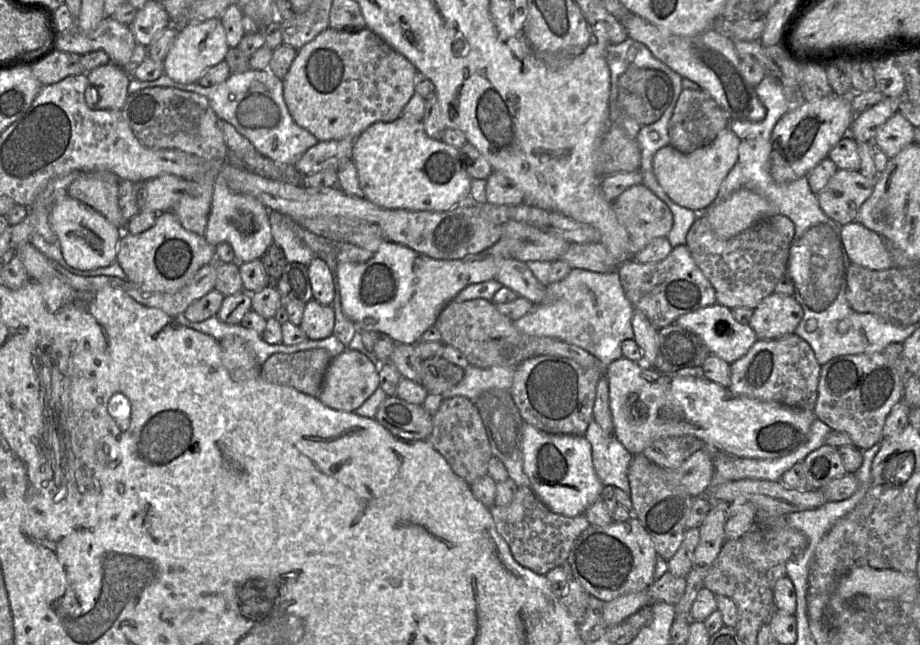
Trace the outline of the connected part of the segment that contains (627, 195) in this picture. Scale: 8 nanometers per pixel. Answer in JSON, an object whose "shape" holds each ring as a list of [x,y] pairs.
{"shape":[[[643,184],[626,189],[612,203],[619,222],[630,237],[630,251],[636,254],[653,239],[667,237],[673,214],[667,204]]]}

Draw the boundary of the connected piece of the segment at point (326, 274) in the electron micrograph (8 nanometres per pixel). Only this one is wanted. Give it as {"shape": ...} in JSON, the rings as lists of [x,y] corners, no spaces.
{"shape":[[[314,256],[307,265],[313,298],[323,305],[331,305],[335,297],[335,273],[320,257]]]}

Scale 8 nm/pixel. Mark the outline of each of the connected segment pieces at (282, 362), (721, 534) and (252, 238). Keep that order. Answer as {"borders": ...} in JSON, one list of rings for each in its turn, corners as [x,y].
{"borders":[[[[323,348],[274,353],[259,371],[267,382],[290,386],[305,394],[319,397],[331,360],[329,352]]],[[[718,501],[700,525],[700,540],[694,552],[693,567],[704,567],[709,571],[726,541],[726,513],[730,503]]],[[[218,174],[204,236],[213,247],[219,243],[229,244],[233,249],[235,262],[245,263],[259,260],[273,243],[269,210],[254,197],[231,191],[221,174]]]]}

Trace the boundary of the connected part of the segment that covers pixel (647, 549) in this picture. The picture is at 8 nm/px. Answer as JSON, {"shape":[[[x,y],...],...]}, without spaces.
{"shape":[[[631,517],[625,522],[613,521],[604,527],[590,525],[576,539],[567,562],[573,578],[590,595],[608,602],[619,596],[648,589],[655,581],[657,556],[651,536],[638,518]]]}

